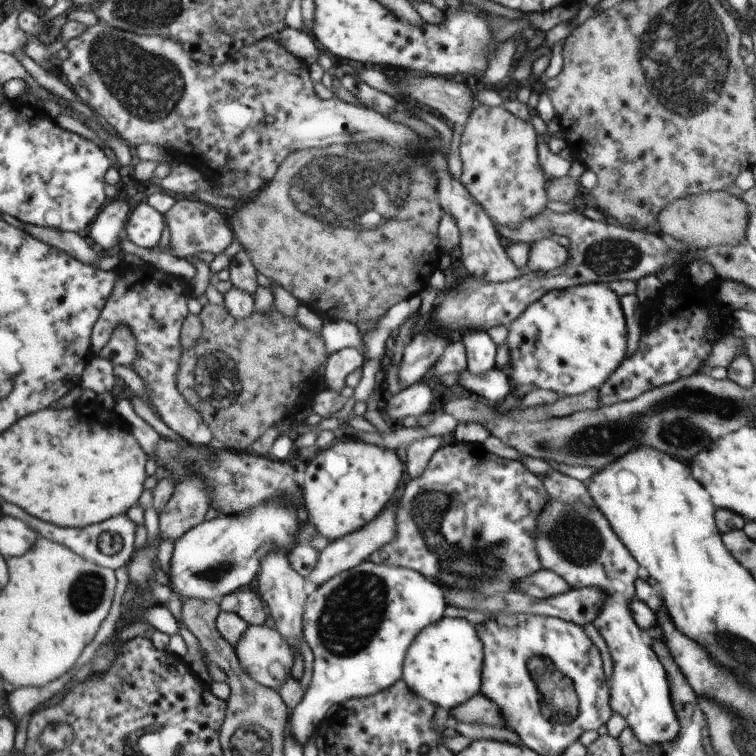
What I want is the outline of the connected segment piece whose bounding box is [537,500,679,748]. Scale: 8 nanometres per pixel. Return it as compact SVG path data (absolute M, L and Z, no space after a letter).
M550 500L537 519L537 551L542 568L561 576L570 589L595 586L605 593L605 602L591 623L603 638L612 662L608 680L611 712L619 714L625 720L625 728L647 748L670 743L679 732L679 723L671 704L666 672L627 606L635 597L638 561L595 505L585 508L579 500L575 504Z

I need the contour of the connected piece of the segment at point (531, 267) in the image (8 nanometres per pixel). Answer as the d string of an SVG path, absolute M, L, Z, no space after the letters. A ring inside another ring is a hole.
M543 238L529 243L526 271L533 273L552 272L563 266L567 260L567 251L556 240Z

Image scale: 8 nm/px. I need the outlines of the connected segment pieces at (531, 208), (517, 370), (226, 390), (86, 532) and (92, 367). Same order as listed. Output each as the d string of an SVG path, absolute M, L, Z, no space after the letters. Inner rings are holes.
M481 104L471 109L458 146L461 161L461 175L458 179L473 200L486 212L494 226L517 226L523 219L541 214L547 197L545 178L537 160L537 140L530 122L525 122L509 113L503 107Z
M603 283L581 284L566 289L551 290L524 309L508 327L506 340L509 351L508 381L513 394L521 399L535 388L551 390L560 397L597 390L625 358L625 320L617 304L617 296Z
M207 304L200 312L204 335L195 348L183 350L179 388L183 396L202 415L214 432L215 442L237 452L255 448L255 440L274 424L289 419L301 407L313 403L319 387L323 385L323 368L330 355L327 337L301 325L295 317L285 316L276 307L265 314L256 311L249 318L235 318L223 305Z
M3 502L3 512L5 512L5 515L27 522L40 536L45 536L49 540L59 541L61 544L74 549L75 552L79 553L79 556L84 556L87 560L97 562L97 564L101 564L107 568L115 569L125 566L131 560L133 550L135 550L137 525L126 514L113 516L110 519L103 520L103 522L85 527L62 527L33 516L33 514L29 514L25 508L17 506L13 502Z
M98 355L91 356L89 363L85 366L85 372L81 374L80 388L90 389L96 394L112 393L116 385L113 366L114 364L107 358L99 358Z

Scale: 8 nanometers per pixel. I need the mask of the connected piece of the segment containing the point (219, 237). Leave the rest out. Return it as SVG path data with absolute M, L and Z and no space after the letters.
M186 198L175 202L165 214L170 232L168 246L172 249L171 254L179 260L199 255L202 250L213 254L225 252L231 246L232 240L235 239L235 233L232 232L226 215L213 205L195 198Z

